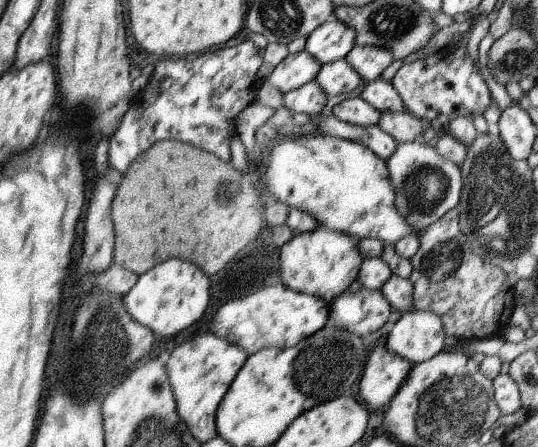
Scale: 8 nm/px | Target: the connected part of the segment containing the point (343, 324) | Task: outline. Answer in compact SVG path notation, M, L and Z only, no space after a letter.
M362 287L356 292L346 289L330 303L330 321L334 326L347 330L348 334L365 337L376 330L380 330L393 309L381 289L370 290Z

